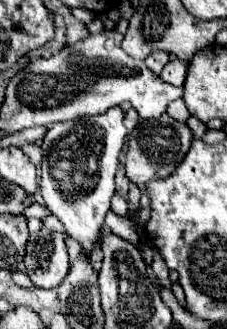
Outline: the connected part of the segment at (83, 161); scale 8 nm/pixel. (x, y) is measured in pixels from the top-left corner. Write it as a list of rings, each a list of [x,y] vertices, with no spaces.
[[[111,107],[101,115],[57,123],[49,127],[41,145],[41,195],[45,207],[63,223],[67,237],[77,241],[87,257],[101,243],[99,233],[105,227],[105,215],[115,195],[115,171],[127,135],[123,117],[121,107]]]

